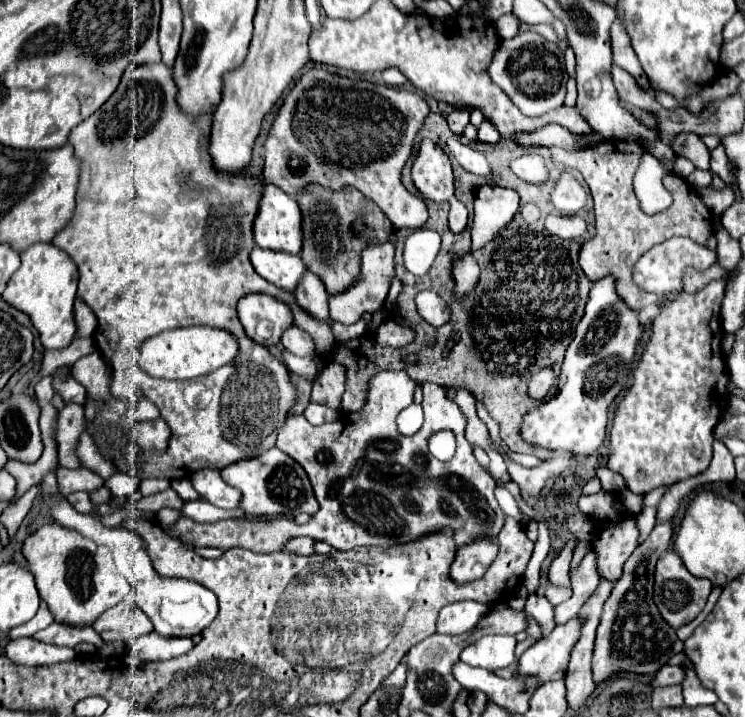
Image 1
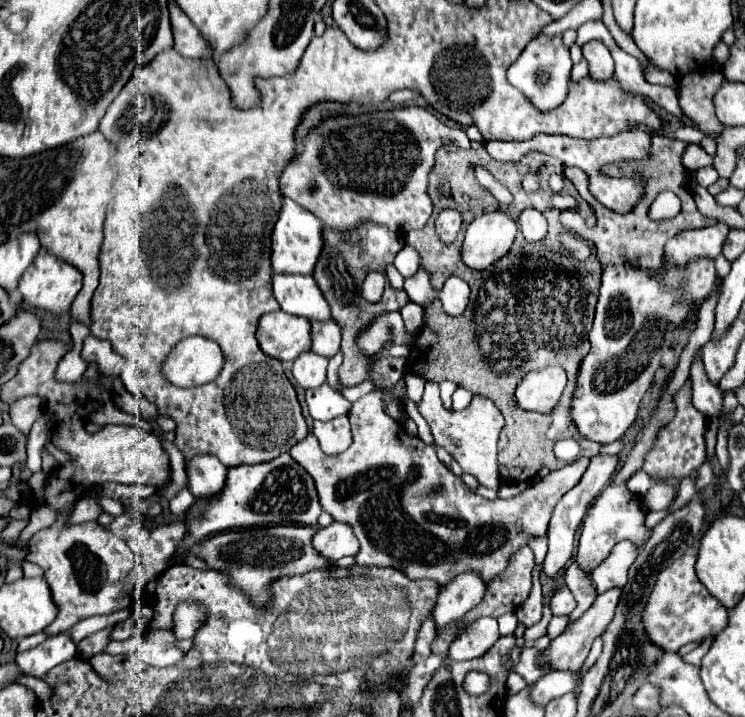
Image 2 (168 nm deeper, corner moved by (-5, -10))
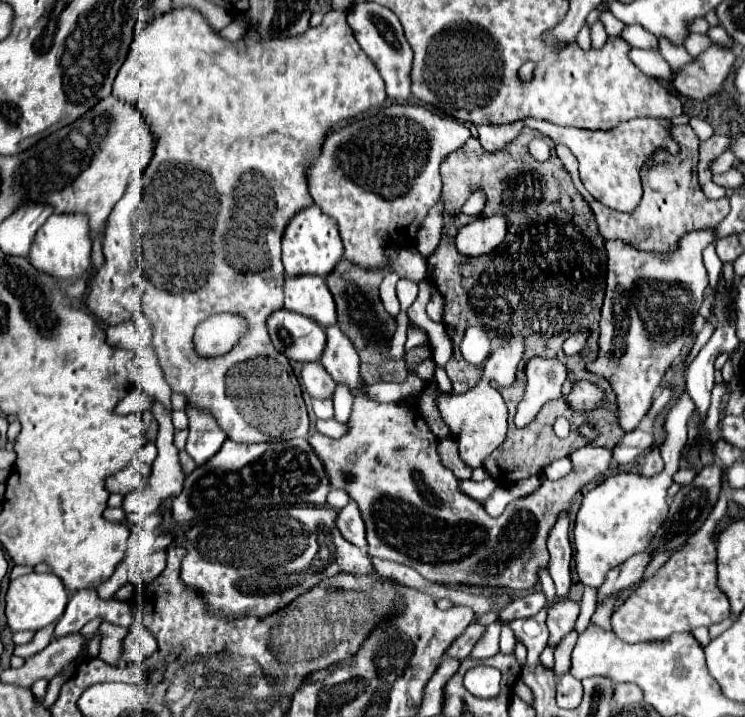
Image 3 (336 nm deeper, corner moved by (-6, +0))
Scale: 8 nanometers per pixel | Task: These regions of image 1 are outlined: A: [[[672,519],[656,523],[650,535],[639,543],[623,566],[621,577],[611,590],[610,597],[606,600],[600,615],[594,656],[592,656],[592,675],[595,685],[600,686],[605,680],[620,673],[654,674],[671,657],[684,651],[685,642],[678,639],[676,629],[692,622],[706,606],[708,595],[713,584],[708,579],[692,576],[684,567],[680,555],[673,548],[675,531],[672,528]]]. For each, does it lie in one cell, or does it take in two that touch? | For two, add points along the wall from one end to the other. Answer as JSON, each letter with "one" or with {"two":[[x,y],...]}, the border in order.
{"A":{"two":[[672,548],[664,553],[655,563],[652,598],[663,619],[675,629]]}}

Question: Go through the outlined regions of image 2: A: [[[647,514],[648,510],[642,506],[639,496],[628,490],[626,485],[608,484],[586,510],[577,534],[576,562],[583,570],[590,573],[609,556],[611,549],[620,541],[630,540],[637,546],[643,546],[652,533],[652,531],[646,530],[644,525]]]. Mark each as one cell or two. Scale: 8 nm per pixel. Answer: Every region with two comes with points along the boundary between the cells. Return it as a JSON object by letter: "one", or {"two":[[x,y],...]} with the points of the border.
{"A":"one"}

